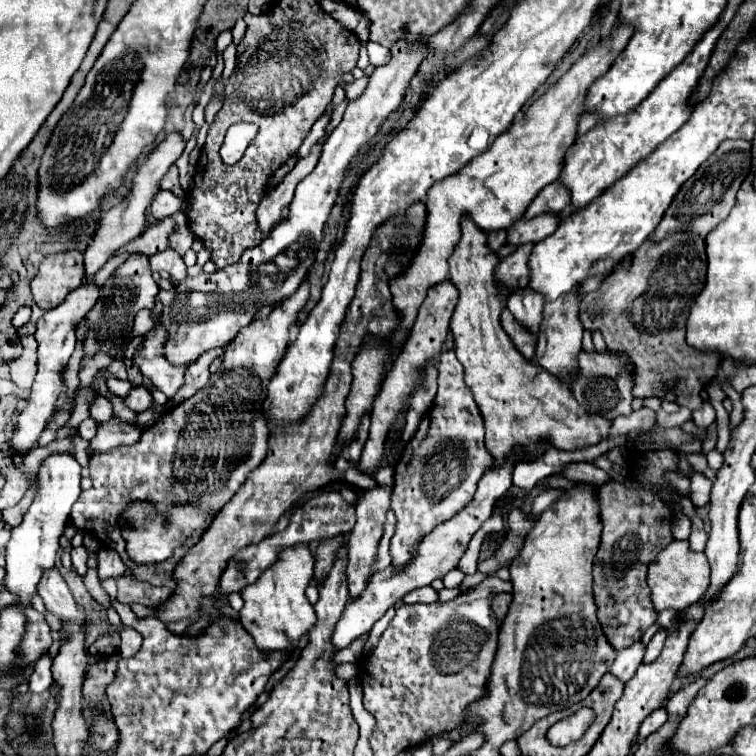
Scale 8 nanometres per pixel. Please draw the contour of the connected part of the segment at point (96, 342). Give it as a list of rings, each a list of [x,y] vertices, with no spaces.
[[[130,255],[116,271],[114,275],[110,275],[106,279],[106,283],[100,287],[102,295],[96,303],[96,307],[92,307],[88,311],[88,315],[84,315],[84,323],[88,327],[86,335],[84,335],[84,357],[94,357],[96,351],[100,349],[100,343],[110,343],[110,345],[124,345],[126,341],[130,341],[130,333],[134,327],[134,317],[140,309],[154,309],[156,305],[156,295],[158,295],[158,285],[152,279],[150,273],[150,261],[146,255]]]

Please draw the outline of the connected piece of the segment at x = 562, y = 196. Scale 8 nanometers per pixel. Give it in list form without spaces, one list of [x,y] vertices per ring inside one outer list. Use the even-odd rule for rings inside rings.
[[[554,181],[554,183],[550,183],[546,189],[542,189],[536,195],[536,199],[526,209],[524,217],[532,219],[532,217],[542,215],[542,213],[558,213],[568,203],[570,203],[570,191],[568,191],[568,187],[562,185],[560,181]]]

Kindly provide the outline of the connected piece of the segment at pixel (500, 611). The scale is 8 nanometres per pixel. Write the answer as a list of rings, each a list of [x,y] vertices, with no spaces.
[[[500,593],[500,595],[496,595],[492,599],[492,609],[494,609],[494,615],[496,615],[498,621],[502,621],[506,617],[510,603],[512,603],[512,595],[510,593]]]

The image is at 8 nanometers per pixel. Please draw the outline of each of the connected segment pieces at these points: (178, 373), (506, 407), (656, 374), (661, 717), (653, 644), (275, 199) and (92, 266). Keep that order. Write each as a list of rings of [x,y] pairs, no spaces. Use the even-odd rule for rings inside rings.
[[[162,325],[146,333],[142,349],[134,353],[134,363],[156,389],[160,389],[166,397],[172,397],[178,391],[178,387],[184,383],[186,367],[174,367],[166,363],[166,359],[162,359],[164,341],[166,341],[166,331],[162,329]]]
[[[462,217],[460,225],[462,225],[462,239],[458,241],[452,257],[448,259],[450,279],[460,291],[460,299],[458,299],[456,311],[450,321],[450,329],[454,335],[456,357],[464,365],[464,381],[470,387],[474,401],[478,403],[478,407],[482,411],[482,417],[486,419],[484,421],[486,423],[486,447],[490,447],[490,453],[494,455],[494,459],[500,461],[514,449],[514,445],[522,445],[528,453],[526,459],[534,459],[540,453],[544,453],[548,447],[576,451],[576,449],[584,449],[584,447],[600,443],[608,435],[610,421],[606,421],[600,415],[592,415],[584,407],[580,407],[578,401],[574,399],[570,387],[562,379],[558,379],[556,375],[546,371],[544,367],[538,367],[536,363],[530,363],[528,359],[524,359],[520,355],[520,351],[514,347],[512,339],[502,329],[500,313],[506,307],[508,291],[506,291],[506,287],[502,287],[502,283],[498,283],[494,279],[494,269],[500,263],[500,259],[488,247],[488,233],[480,231],[472,223],[472,219]],[[540,437],[546,437],[548,441],[542,443]]]
[[[686,231],[674,233],[660,243],[646,239],[630,259],[628,267],[616,267],[596,291],[584,295],[580,303],[580,321],[588,331],[600,329],[610,351],[624,351],[636,363],[634,397],[646,399],[664,391],[668,401],[676,401],[678,405],[694,411],[702,405],[700,391],[718,375],[718,363],[722,359],[720,353],[702,353],[686,343],[688,311],[706,281],[706,241],[700,235]]]
[[[658,709],[656,713],[650,713],[646,719],[644,719],[644,723],[642,723],[642,727],[640,727],[640,735],[638,735],[638,741],[642,741],[642,739],[646,739],[652,731],[658,731],[664,723],[666,723],[666,719],[668,719],[668,713],[664,711],[664,709]]]
[[[662,629],[652,637],[651,641],[646,646],[646,651],[643,658],[644,663],[652,663],[658,658],[664,647],[667,634],[668,630]]]
[[[320,137],[312,149],[310,149],[310,155],[300,159],[296,163],[296,167],[284,177],[284,181],[276,187],[276,189],[270,189],[264,199],[260,201],[258,209],[256,209],[256,215],[258,215],[258,225],[260,225],[260,231],[270,231],[278,221],[280,221],[280,211],[284,205],[288,205],[292,201],[292,195],[294,195],[294,189],[296,185],[316,167],[318,159],[320,159],[320,147],[324,143],[326,137]]]
[[[168,133],[164,137],[164,141],[158,143],[158,147],[146,157],[146,163],[142,167],[138,167],[136,175],[134,175],[134,181],[132,181],[132,191],[128,197],[124,197],[124,201],[120,201],[118,205],[110,207],[102,221],[100,221],[100,227],[96,229],[94,237],[92,237],[92,243],[88,245],[86,253],[84,253],[84,265],[86,265],[86,273],[92,275],[96,273],[120,247],[124,247],[126,243],[130,243],[132,239],[140,237],[142,231],[146,229],[146,223],[144,223],[144,211],[146,207],[150,205],[150,201],[154,199],[154,195],[160,191],[160,179],[166,175],[168,167],[174,165],[178,161],[178,157],[182,155],[186,147],[186,141],[182,139],[180,133]]]

